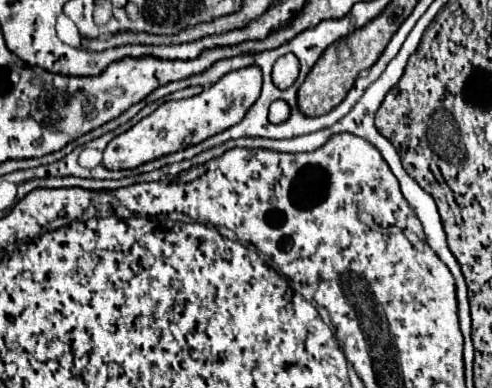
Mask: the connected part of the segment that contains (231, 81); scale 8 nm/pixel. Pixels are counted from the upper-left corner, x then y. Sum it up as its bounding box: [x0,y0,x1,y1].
[102,65,262,169]

